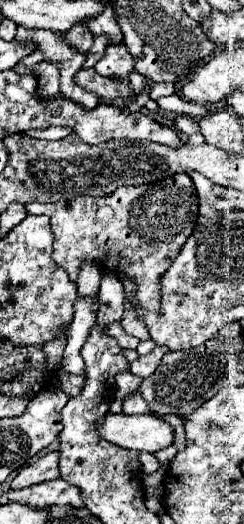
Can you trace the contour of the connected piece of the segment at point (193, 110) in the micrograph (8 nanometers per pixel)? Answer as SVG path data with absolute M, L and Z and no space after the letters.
M172 94L172 96L164 96L164 98L158 98L158 106L162 110L170 110L174 114L180 114L180 116L192 116L192 118L202 118L206 114L204 106L202 104L194 104L194 102L188 102L188 100L182 100L180 96Z

